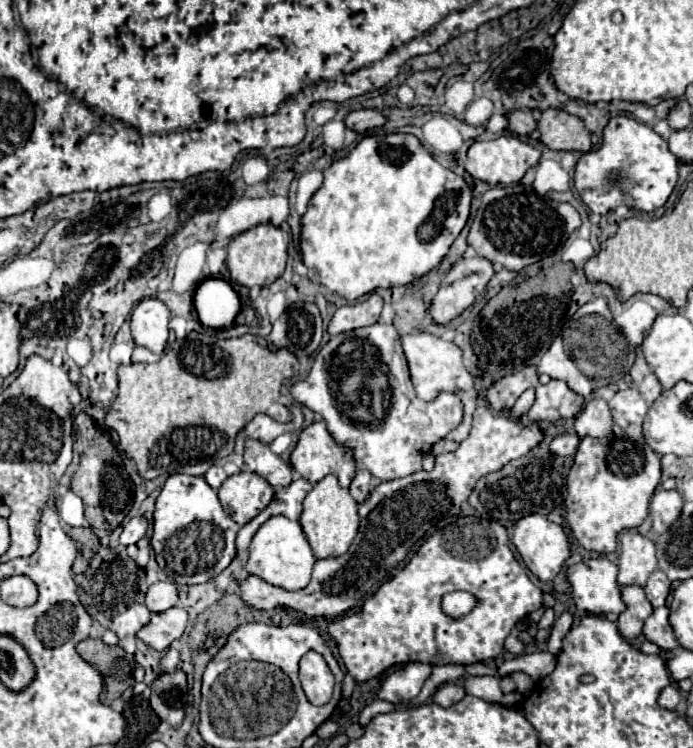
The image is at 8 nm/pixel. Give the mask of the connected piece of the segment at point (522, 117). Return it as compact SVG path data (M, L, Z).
M512 111L508 115L508 121L510 121L508 129L516 135L522 135L522 137L534 133L536 127L538 127L538 121L534 119L532 111Z

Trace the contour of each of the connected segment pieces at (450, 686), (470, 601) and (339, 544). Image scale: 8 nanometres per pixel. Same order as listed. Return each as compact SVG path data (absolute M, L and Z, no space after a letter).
M446 683L446 685L442 685L442 687L436 691L436 695L434 695L432 699L434 699L436 705L440 705L440 707L452 707L454 703L462 701L464 695L466 695L466 691L464 691L460 685L456 685L456 683Z
M452 591L442 597L442 611L452 619L460 619L468 615L472 607L474 607L474 597L466 591Z
M326 475L322 481L314 485L314 489L304 499L304 511L300 517L300 525L306 533L306 539L316 555L316 559L326 557L338 557L344 555L352 543L352 539L358 533L358 503L352 499L352 495L338 485L338 479L334 475Z

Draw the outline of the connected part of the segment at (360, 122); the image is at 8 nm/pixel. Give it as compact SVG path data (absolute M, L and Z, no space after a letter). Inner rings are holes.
M360 109L360 111L348 113L344 123L346 123L348 129L352 129L356 133L366 133L370 129L382 127L386 123L386 117L376 109Z

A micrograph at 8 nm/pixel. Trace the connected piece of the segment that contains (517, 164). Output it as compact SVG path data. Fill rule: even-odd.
M502 135L492 141L476 141L470 145L466 157L466 171L480 181L486 181L490 185L512 185L518 183L524 173L538 165L540 161L540 151L524 141L520 141L514 135Z

